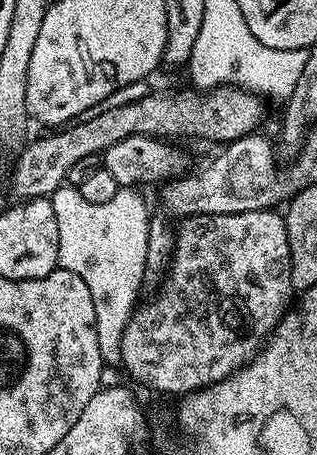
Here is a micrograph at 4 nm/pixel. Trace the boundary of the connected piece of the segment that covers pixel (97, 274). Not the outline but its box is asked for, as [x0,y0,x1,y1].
[57,195,149,355]

